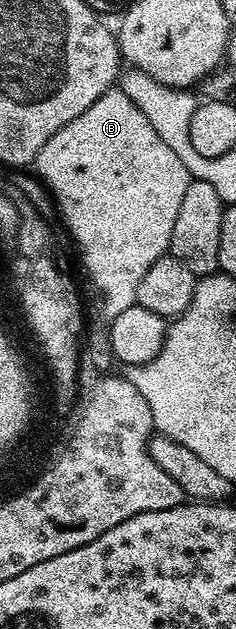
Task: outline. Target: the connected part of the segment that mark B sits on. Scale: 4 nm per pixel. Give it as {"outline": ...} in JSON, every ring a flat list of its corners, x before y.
{"outline":[[119,86,109,88,106,94,102,94,102,98,98,98,98,102,94,102,94,106,82,110,82,114,78,114,78,118,74,118,74,122,66,122,66,126,62,126,62,130,58,130,58,134,54,134,54,138,50,138,50,142,46,142,46,146,42,146,42,150,38,150,34,161,34,172,47,185,58,209,59,219,61,221,64,219,64,224,68,227,68,232,72,235,77,250,80,251,80,260,84,263,89,278,96,283,101,298,104,299,105,317,109,321,118,318,118,314,130,310,130,306,137,303,138,282,142,282,146,270,150,270,150,266,154,266,154,262,158,262,158,258,162,258,168,252,170,234,174,230,174,218,178,218,178,210,182,207,182,198,186,195,186,186,190,186,192,175,188,173,186,166,182,166,182,158,178,158,178,154,174,154,174,150,170,150,170,146,166,146,166,142,162,142,162,138,158,138,158,134,151,128,150,122,146,122,142,110,138,110,138,106,134,106,134,102,130,102,130,98,126,98,126,94,122,94]]}

